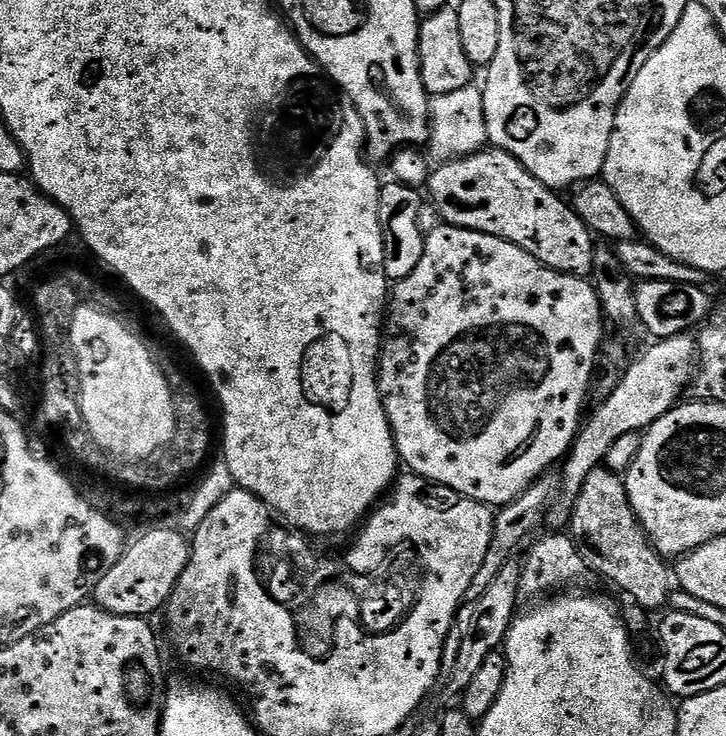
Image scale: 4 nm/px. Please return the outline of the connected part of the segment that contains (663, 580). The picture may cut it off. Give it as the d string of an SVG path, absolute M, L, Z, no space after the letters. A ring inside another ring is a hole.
M597 466L585 479L580 493L576 496L576 502L572 505L570 513L570 535L580 549L585 565L592 568L600 576L605 576L616 588L621 588L632 599L633 605L645 610L660 608L669 603L669 593L674 588L674 576L666 565L665 557L658 554L658 550L650 542L650 538L644 533L644 527L638 522L634 510L630 506L628 491L623 479L609 468Z

